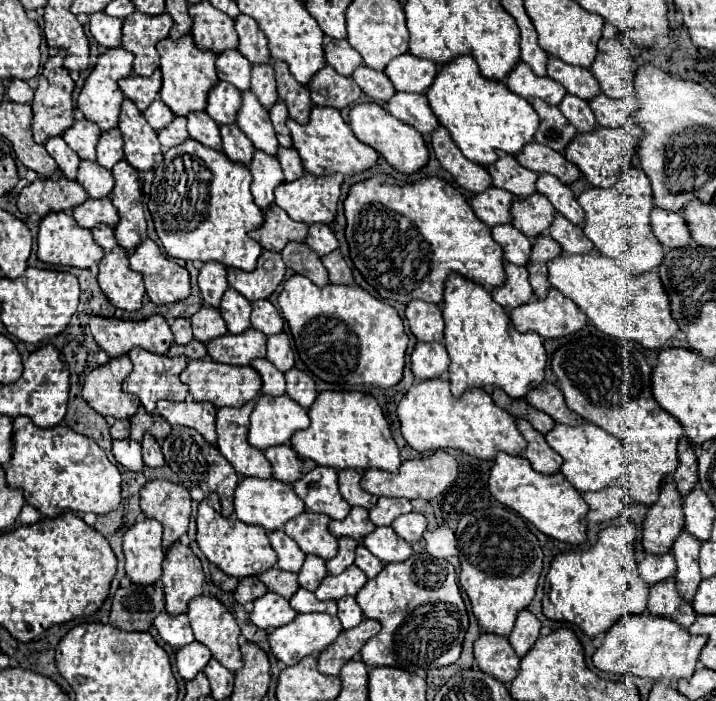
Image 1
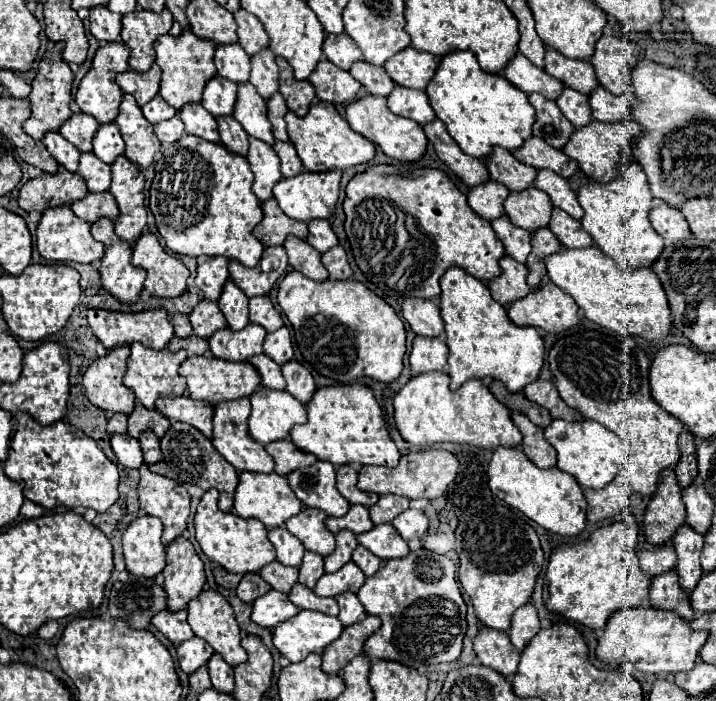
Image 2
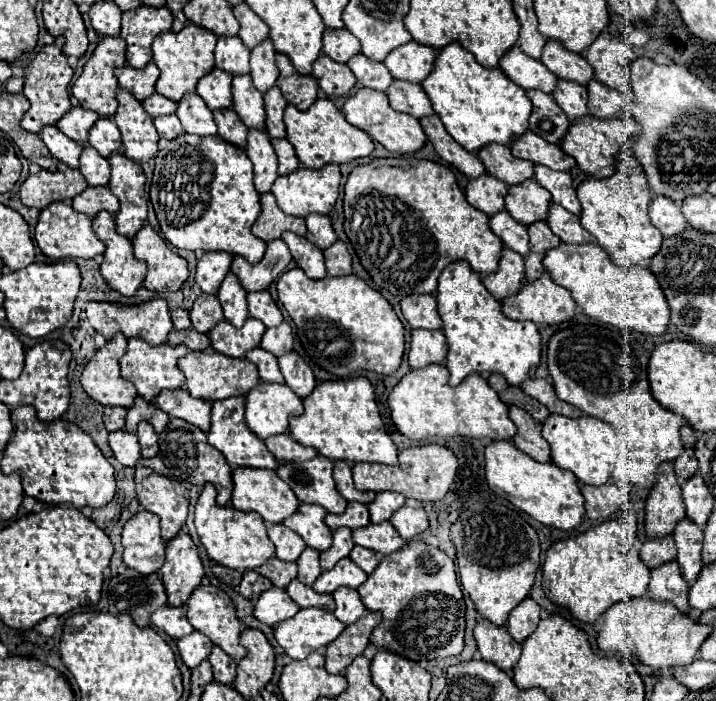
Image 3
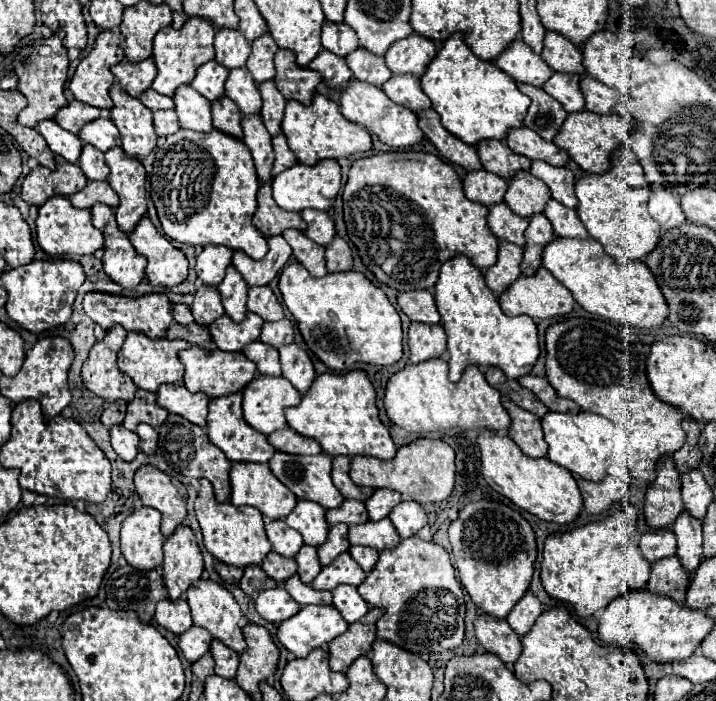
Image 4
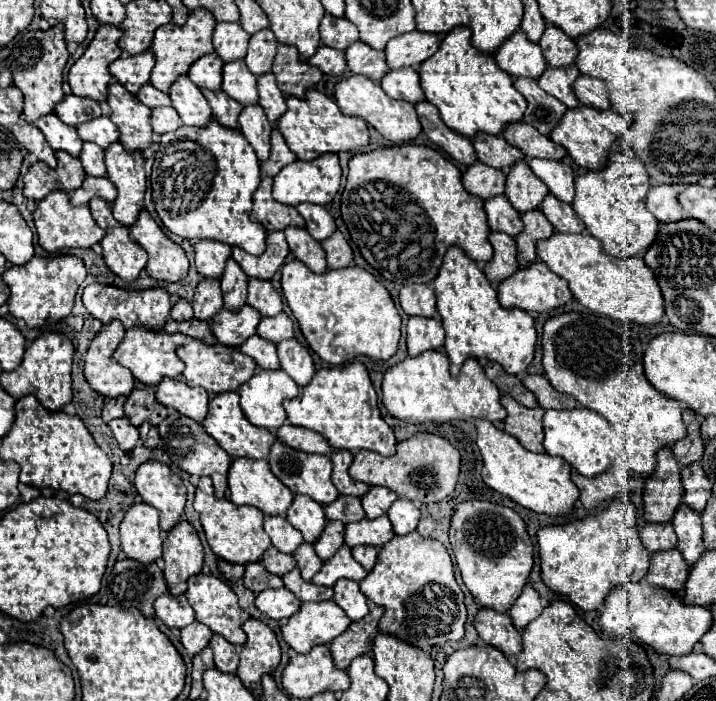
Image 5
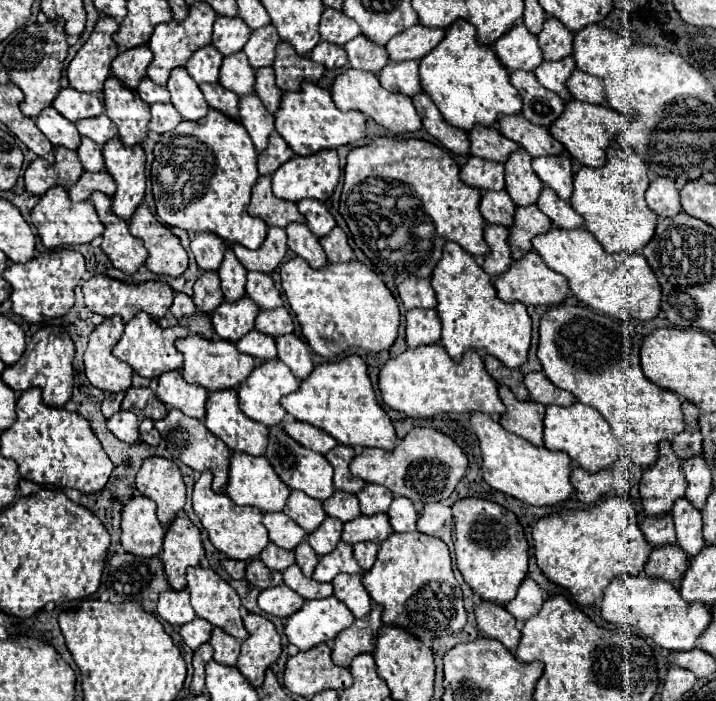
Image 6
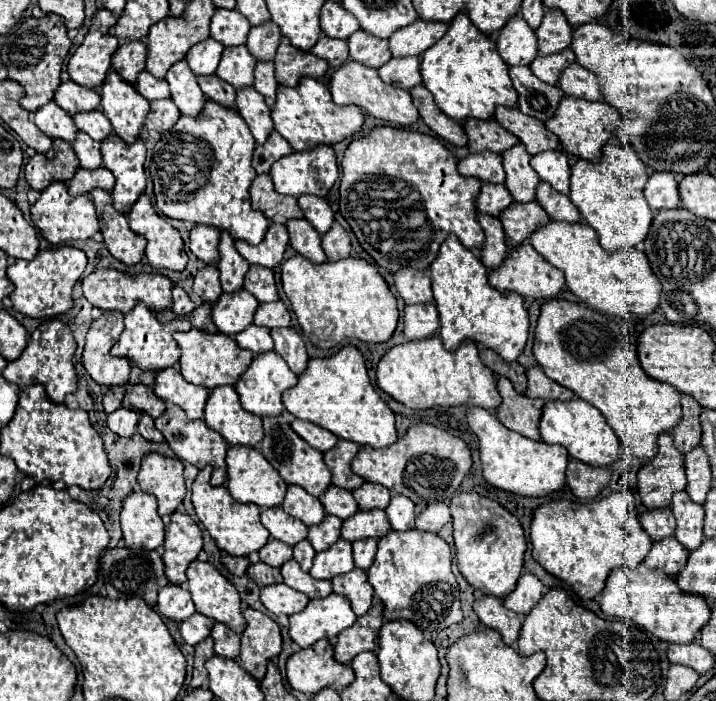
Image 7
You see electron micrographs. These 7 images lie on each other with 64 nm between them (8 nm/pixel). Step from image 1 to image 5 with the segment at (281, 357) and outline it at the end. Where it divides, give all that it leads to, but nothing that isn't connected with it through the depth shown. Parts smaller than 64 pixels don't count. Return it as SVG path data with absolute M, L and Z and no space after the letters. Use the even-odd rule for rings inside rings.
M282 312L280 316L274 318L262 318L260 326L258 326L258 334L264 340L270 340L274 344L278 344L280 340L288 340L294 334L294 324L292 320Z

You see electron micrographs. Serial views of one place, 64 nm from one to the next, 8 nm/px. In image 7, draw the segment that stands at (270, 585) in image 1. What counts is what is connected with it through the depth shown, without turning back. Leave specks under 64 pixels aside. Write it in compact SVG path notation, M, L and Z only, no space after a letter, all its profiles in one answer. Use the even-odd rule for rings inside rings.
M268 540L268 544L258 552L260 560L266 562L268 566L276 566L280 568L284 562L292 560L292 548L288 548L288 544L282 544L278 540Z

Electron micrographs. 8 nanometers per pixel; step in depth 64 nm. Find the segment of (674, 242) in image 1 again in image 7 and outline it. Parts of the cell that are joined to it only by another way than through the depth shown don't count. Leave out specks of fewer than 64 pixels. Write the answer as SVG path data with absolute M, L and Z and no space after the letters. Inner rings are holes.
M656 172L650 176L646 188L644 188L646 202L650 208L656 210L670 210L680 206L680 196L678 196L678 180L674 174L668 172Z

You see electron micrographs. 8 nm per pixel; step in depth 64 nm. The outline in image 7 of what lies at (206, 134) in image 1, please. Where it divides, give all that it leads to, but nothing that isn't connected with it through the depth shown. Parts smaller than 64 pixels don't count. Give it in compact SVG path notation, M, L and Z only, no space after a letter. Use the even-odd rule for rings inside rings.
M180 60L178 64L174 64L168 74L166 74L166 82L170 84L170 94L172 94L172 102L178 106L178 110L184 116L198 116L204 108L204 94L198 88L198 80L192 74L192 70L188 68L186 60Z

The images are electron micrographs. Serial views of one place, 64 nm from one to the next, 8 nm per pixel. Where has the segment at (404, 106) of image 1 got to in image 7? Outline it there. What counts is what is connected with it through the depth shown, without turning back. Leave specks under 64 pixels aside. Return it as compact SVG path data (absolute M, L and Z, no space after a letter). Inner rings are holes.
M416 56L392 58L378 70L378 74L384 84L392 84L392 86L398 86L404 90L410 90L410 88L422 84L420 58L416 58Z

